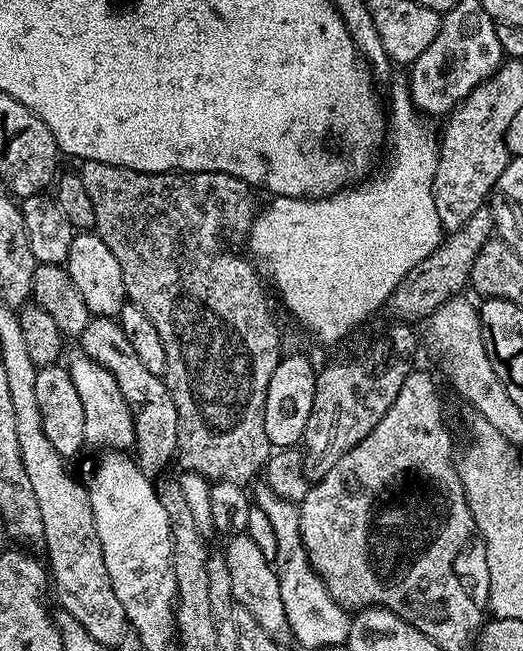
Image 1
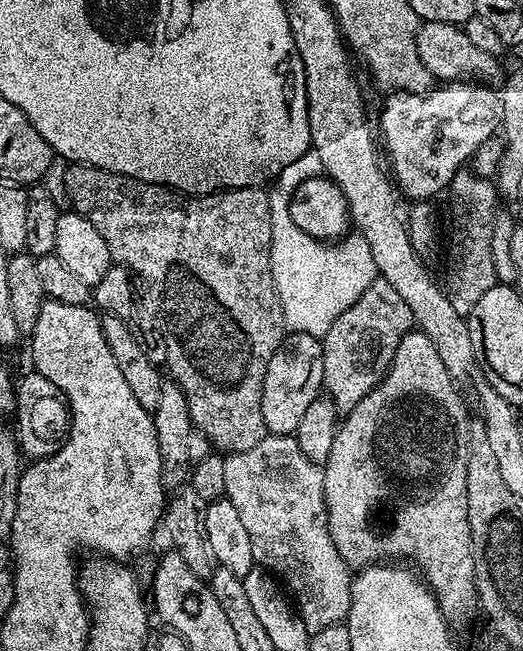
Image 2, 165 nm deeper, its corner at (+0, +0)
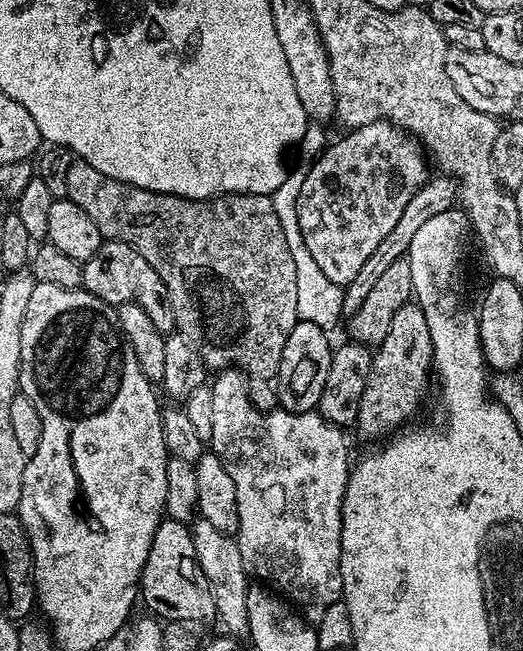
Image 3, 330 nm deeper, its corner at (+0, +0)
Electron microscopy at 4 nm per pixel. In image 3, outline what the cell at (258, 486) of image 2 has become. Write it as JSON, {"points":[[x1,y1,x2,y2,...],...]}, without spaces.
{"points":[[225,369,210,384,214,398,214,430,211,451,226,468,238,494,238,530,234,539,242,554,244,568,257,581,271,586,287,598,309,624,319,624,322,614,344,595,342,586,342,506,348,485,350,459,348,444,339,427,323,420,319,411,275,410,263,416,248,395,244,374]]}

